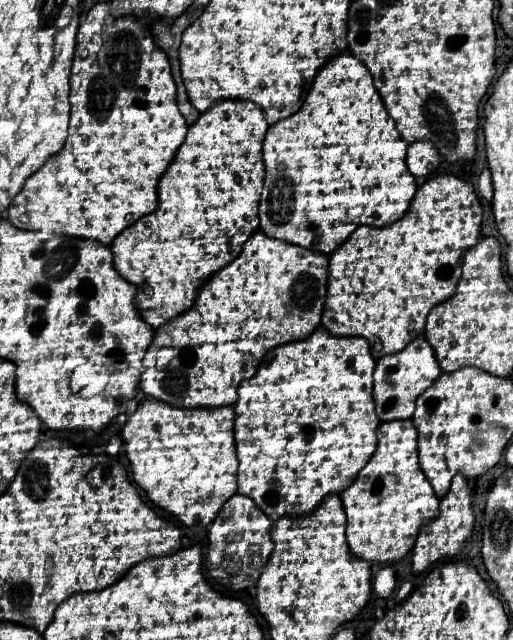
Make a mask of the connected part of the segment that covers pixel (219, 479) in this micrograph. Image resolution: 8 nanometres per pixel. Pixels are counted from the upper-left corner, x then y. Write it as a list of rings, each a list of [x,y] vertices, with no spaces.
[[[144,401],[138,405],[122,429],[124,451],[130,461],[132,479],[146,493],[146,497],[160,509],[178,517],[192,531],[200,531],[210,525],[220,507],[236,493],[236,443],[234,438],[234,407],[228,409],[196,409],[196,413],[180,413],[180,409],[168,409],[160,401]]]

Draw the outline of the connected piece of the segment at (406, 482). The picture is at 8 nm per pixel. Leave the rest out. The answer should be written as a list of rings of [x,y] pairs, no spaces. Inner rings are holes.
[[[392,421],[378,427],[378,449],[356,481],[340,493],[348,523],[348,547],[358,559],[392,565],[416,545],[418,531],[438,515],[438,497],[418,465],[418,433],[412,421]]]

